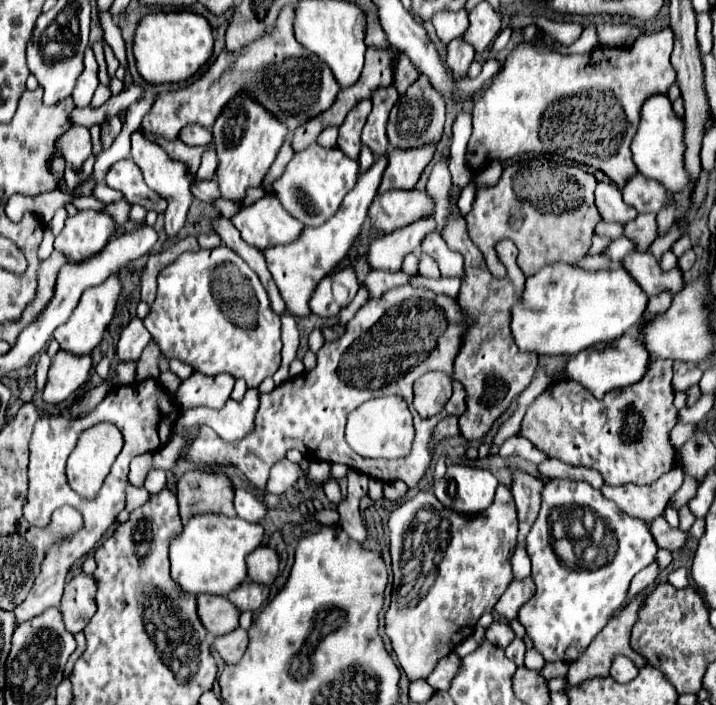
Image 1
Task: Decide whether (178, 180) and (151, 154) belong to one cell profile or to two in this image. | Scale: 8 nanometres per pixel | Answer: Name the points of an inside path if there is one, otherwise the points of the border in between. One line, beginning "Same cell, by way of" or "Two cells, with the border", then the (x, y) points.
Same cell, by way of (164, 169)

